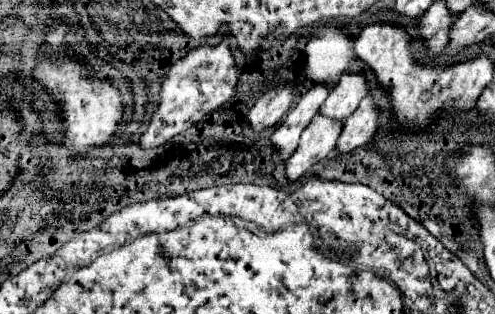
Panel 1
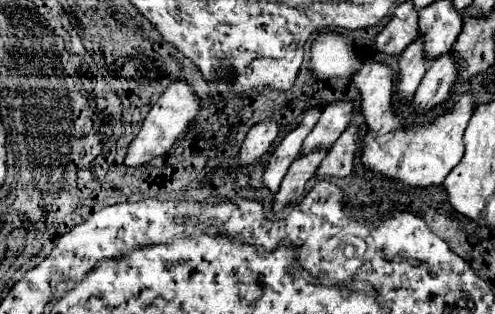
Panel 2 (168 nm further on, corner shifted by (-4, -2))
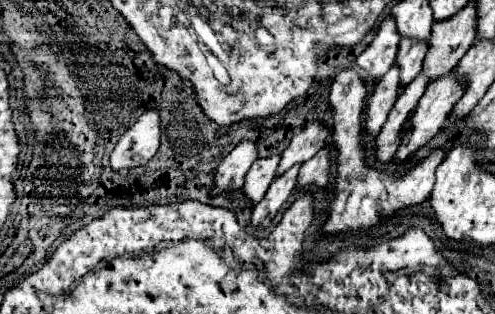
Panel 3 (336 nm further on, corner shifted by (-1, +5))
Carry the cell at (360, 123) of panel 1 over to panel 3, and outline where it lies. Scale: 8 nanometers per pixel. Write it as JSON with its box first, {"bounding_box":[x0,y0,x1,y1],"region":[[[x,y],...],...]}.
{"bounding_box":[297,148,331,190],"region":[[[323,148],[311,160],[301,164],[297,188],[299,190],[305,190],[309,186],[321,186],[323,188],[329,182],[329,174],[331,174],[329,168],[331,168],[331,150]]]}

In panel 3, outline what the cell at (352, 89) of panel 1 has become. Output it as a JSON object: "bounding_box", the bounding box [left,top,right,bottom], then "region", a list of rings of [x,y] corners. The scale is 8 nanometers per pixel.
{"bounding_box":[277,122,329,176],"region":[[[311,122],[309,128],[305,126],[301,132],[297,132],[291,144],[287,146],[287,150],[281,154],[277,176],[281,176],[291,166],[303,164],[305,160],[315,156],[321,148],[325,148],[327,138],[329,138],[329,130],[323,128],[319,122]]]}

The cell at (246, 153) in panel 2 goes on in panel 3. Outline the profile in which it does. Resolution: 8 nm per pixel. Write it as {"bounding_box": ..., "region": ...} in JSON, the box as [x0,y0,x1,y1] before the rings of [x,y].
{"bounding_box":[211,140,257,196],"region":[[[243,140],[231,154],[223,158],[223,162],[215,168],[211,196],[217,196],[225,190],[239,190],[243,186],[243,178],[251,164],[257,160],[257,148],[253,142]]]}

